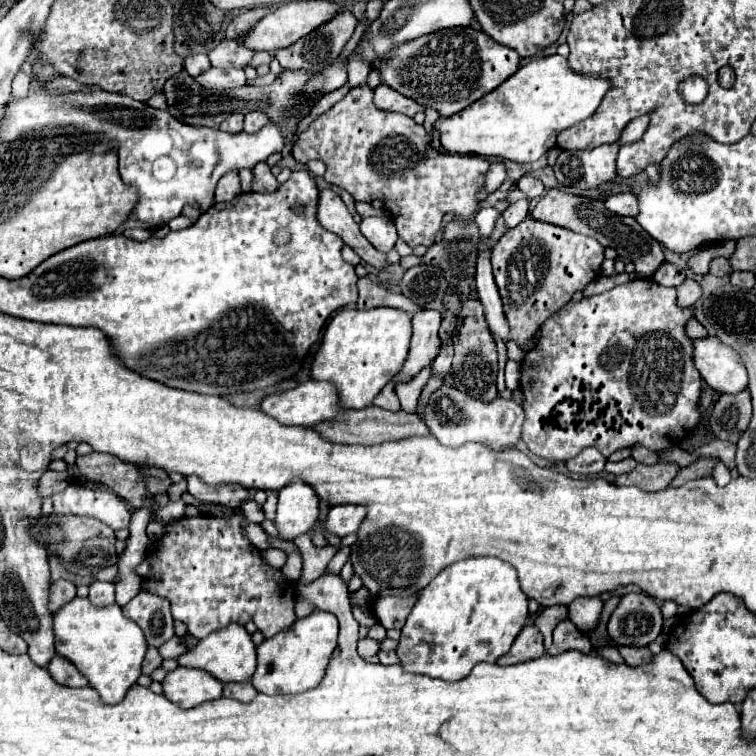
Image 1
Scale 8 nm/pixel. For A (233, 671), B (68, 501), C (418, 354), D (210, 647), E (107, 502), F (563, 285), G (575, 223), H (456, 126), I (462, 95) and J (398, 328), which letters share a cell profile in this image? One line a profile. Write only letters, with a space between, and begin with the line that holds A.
A D
B E
C
F
G
H
I
J

